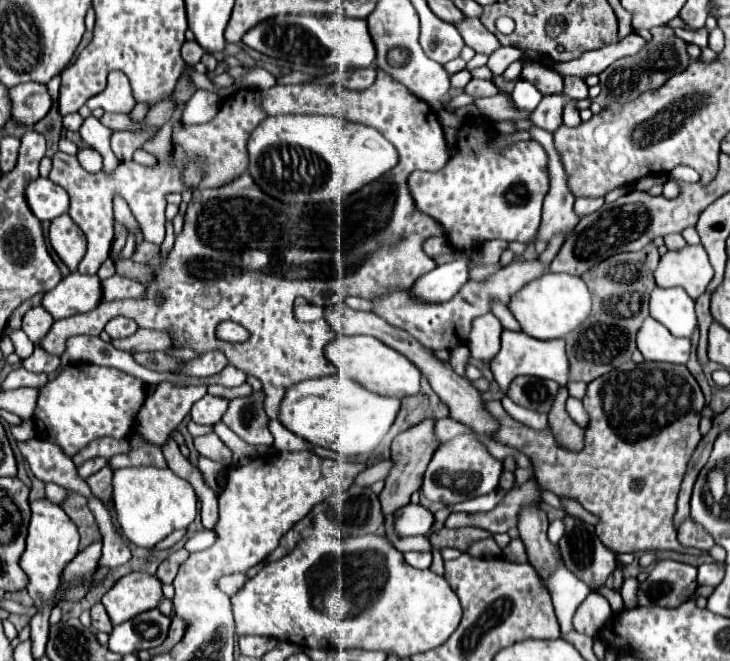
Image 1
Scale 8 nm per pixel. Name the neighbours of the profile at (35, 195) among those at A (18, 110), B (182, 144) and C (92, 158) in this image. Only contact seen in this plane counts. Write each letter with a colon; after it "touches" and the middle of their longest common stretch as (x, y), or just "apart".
A: apart
B: touches (64, 190)
C: apart

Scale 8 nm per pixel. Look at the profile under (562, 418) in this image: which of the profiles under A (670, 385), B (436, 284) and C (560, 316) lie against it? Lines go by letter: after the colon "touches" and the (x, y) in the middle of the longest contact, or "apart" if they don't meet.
A: touches (565, 446)
B: apart
C: apart

